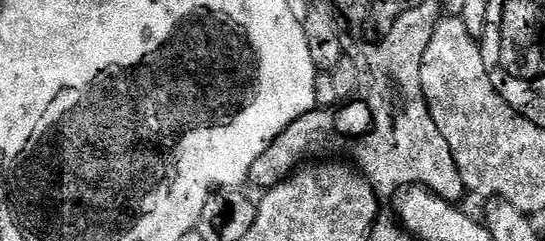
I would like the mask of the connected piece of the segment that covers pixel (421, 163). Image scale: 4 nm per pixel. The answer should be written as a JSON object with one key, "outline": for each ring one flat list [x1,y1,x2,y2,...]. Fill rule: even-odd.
{"outline":[[405,103,402,105,402,113,402,123,406,123,406,127,402,127,398,135,390,135,390,131,386,131,386,135,382,135,382,131,374,135,374,130,366,131,366,127,370,127,374,119,378,119,378,123,390,123,390,119,382,119,382,115,370,115,370,111,362,111,362,107,346,105,346,115,338,119,338,135,334,135,334,109,312,110,304,117,292,121,292,125,288,125,288,129,280,133,268,149,264,149,256,165,252,165,249,182,259,183,262,189,269,189,290,178,307,161,334,157,337,151,343,151,355,159,353,162,357,170,369,179,379,193,398,193,413,186,424,187,441,199,457,204,458,198,467,194,467,189,452,157,452,149,448,149,448,141,444,141,444,133,440,133,440,129,436,129,436,121,432,121,430,106,427,103,416,103,414,111,410,111],[354,119,358,119,358,131,354,131]]}

